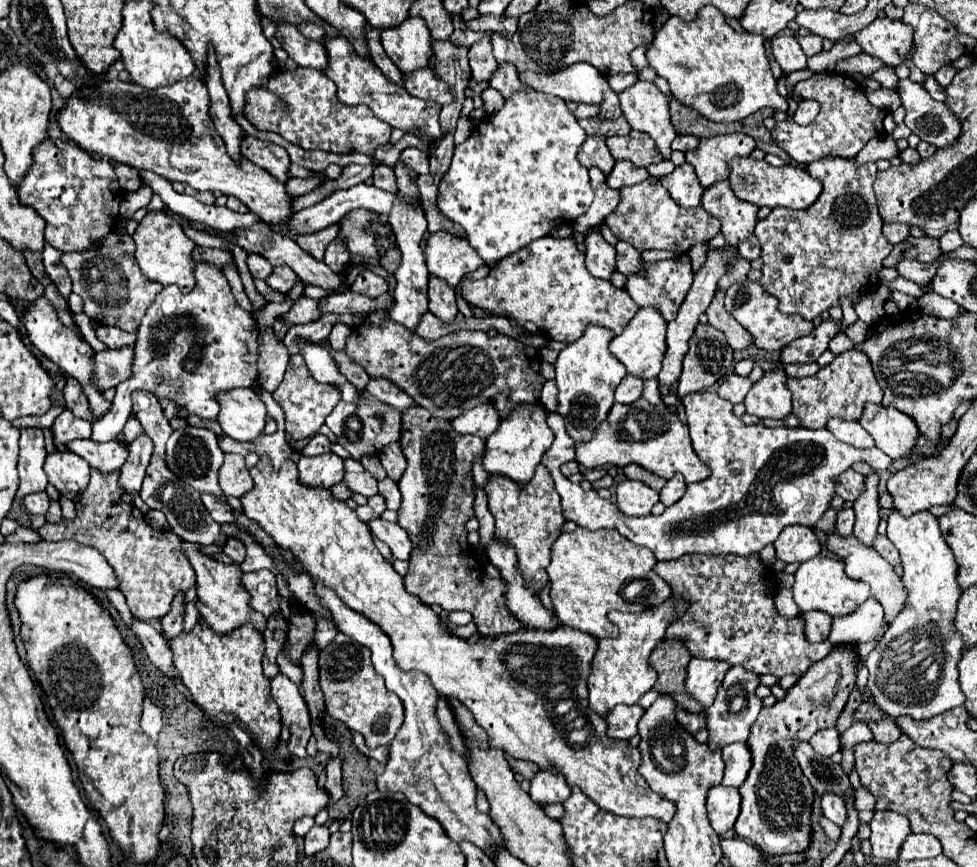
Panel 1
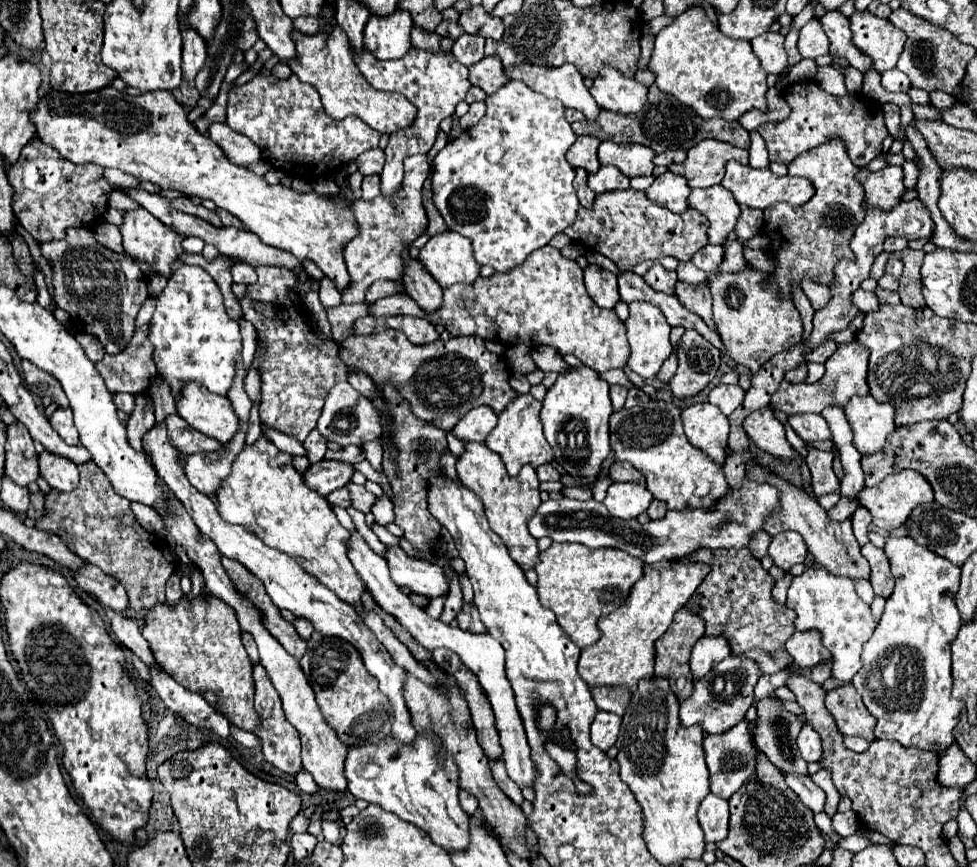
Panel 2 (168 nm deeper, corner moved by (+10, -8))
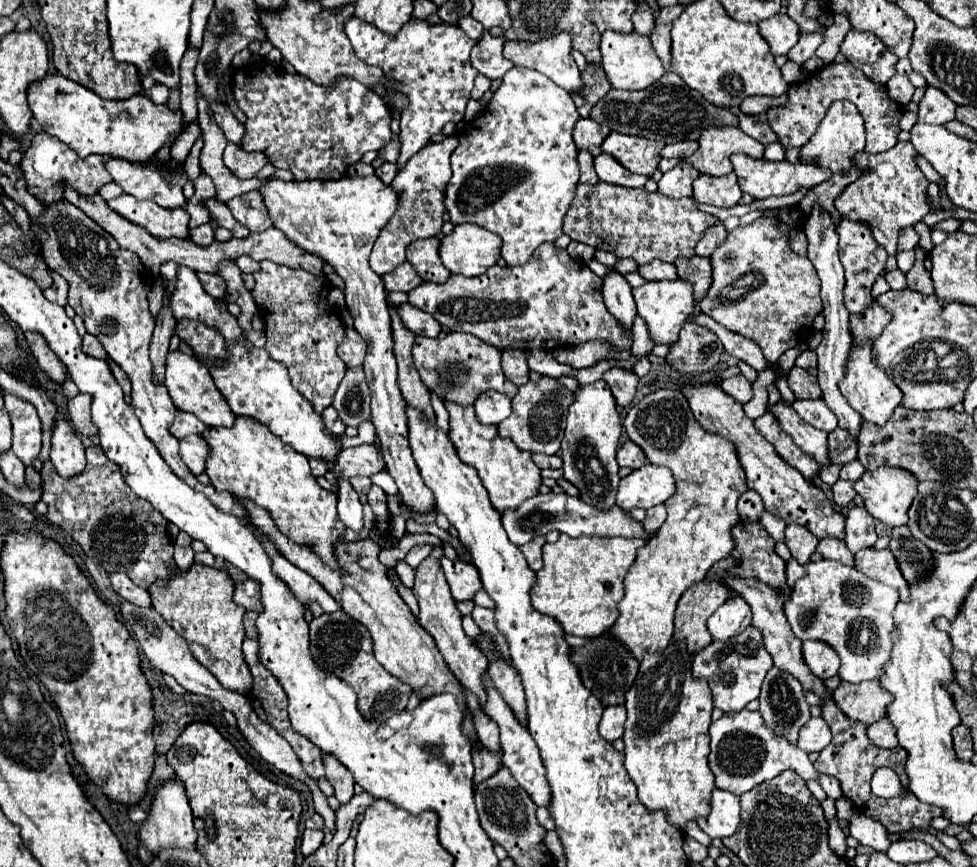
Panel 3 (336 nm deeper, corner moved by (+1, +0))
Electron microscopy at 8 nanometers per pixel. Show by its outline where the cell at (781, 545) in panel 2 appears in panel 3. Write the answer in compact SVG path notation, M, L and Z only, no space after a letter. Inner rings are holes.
M787 525L787 529L785 529L785 545L789 547L791 555L801 565L809 563L809 557L815 551L817 543L819 543L819 539L815 539L815 535L811 535L811 531L807 527Z

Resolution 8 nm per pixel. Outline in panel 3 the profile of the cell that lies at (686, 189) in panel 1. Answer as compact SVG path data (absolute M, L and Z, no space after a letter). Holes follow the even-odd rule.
M679 163L671 171L663 173L659 181L659 193L671 199L693 197L693 181L699 177L699 171L689 163Z

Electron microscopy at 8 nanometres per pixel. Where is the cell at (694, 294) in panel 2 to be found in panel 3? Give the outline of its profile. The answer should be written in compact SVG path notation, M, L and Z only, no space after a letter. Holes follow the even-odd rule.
M693 255L691 259L677 259L675 267L677 267L677 275L681 279L687 279L693 283L695 299L703 299L707 289L711 287L711 263L709 263L709 259Z

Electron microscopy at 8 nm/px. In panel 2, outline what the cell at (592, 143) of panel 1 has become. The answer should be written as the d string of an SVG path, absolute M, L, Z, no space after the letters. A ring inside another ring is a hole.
M578 137L576 143L566 153L566 161L578 169L586 169L588 173L596 173L600 169L600 161L596 157L596 149L600 145L600 139L596 137Z

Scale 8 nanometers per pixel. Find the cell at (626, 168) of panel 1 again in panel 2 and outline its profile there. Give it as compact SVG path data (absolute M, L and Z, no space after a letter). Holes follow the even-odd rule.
M604 165L604 167L600 167L598 173L588 177L588 187L594 193L628 189L630 187L630 179L626 175L622 175L622 171L618 171L614 165Z

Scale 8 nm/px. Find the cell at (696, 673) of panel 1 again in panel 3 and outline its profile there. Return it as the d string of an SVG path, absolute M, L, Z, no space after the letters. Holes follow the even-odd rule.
M743 597L727 599L707 621L713 639L729 639L751 625L751 607Z

